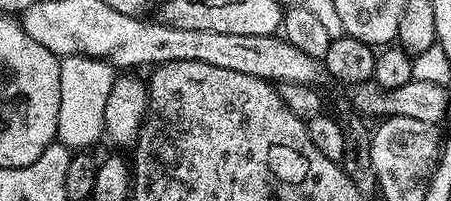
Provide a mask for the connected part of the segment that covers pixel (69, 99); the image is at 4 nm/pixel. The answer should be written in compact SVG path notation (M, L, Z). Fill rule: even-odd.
M74 56L61 58L61 75L59 76L59 120L57 121L57 138L64 146L70 148L91 148L97 164L107 160L111 153L106 144L89 146L105 134L105 109L107 98L115 81L114 67L100 58Z

